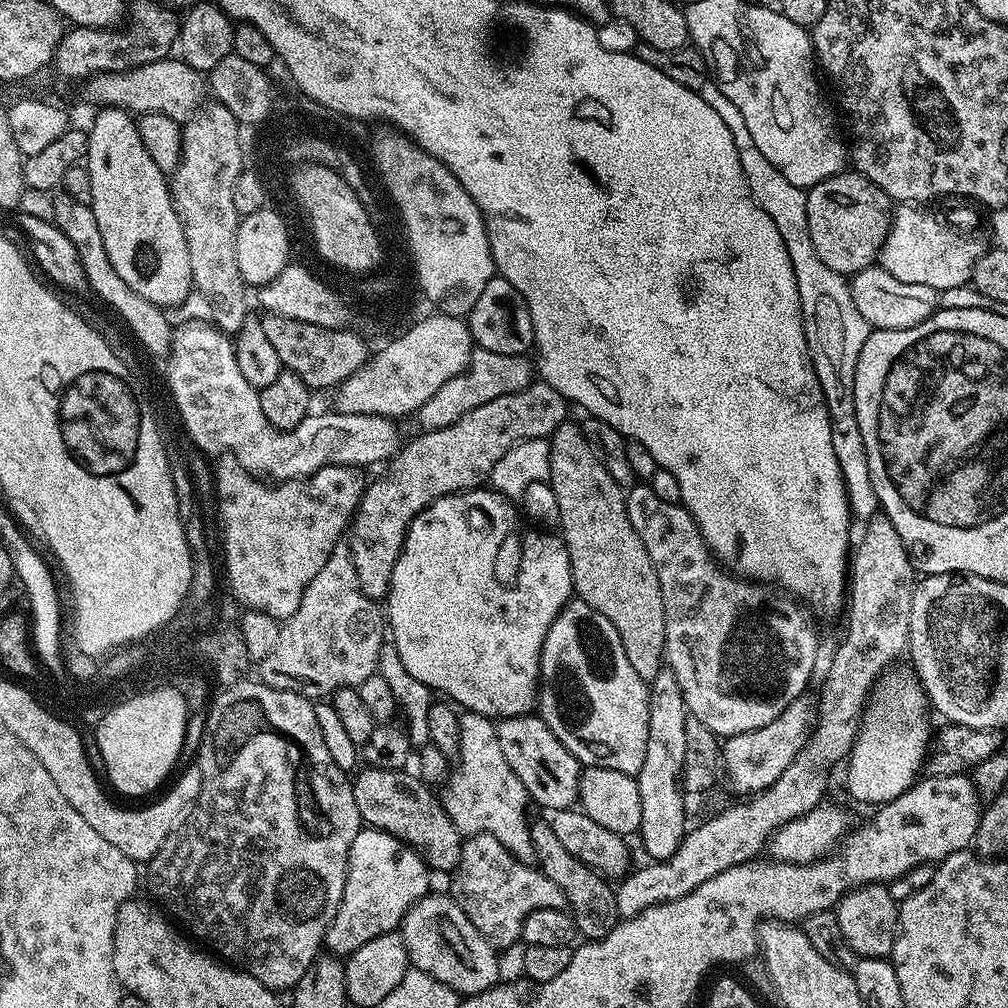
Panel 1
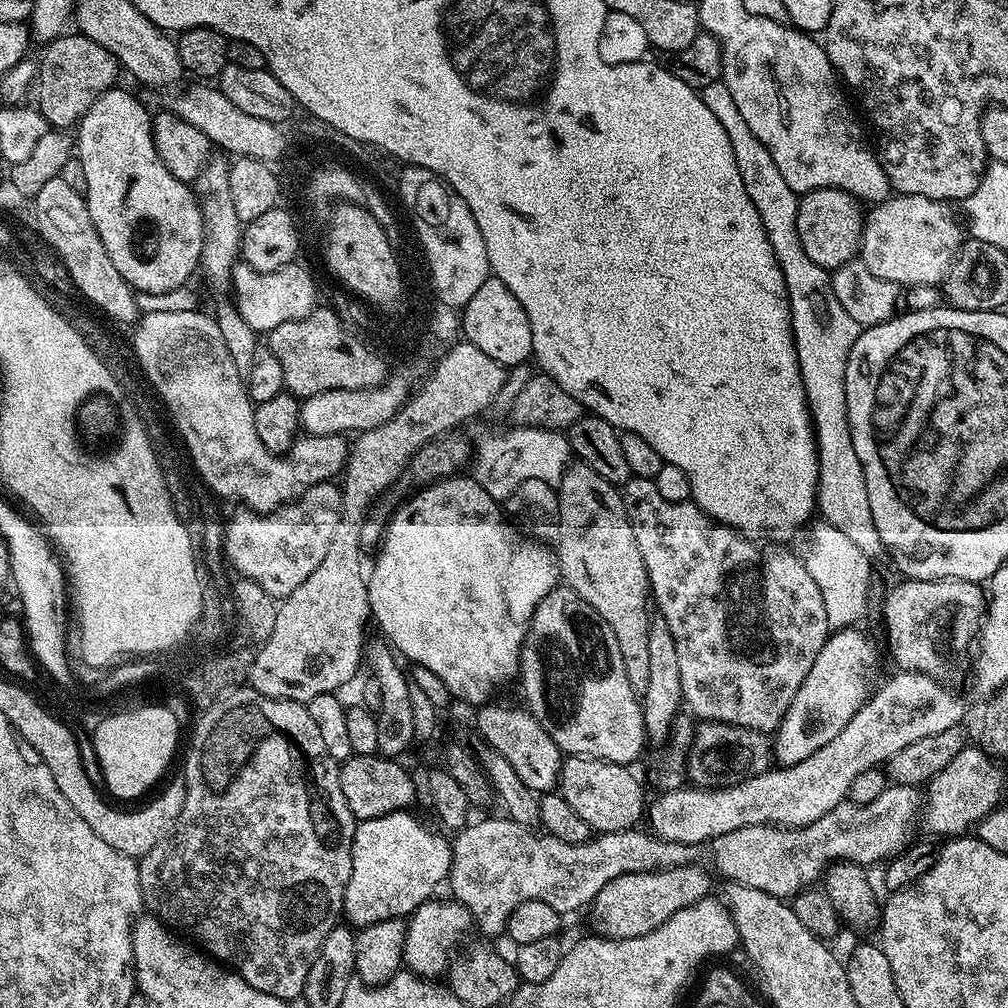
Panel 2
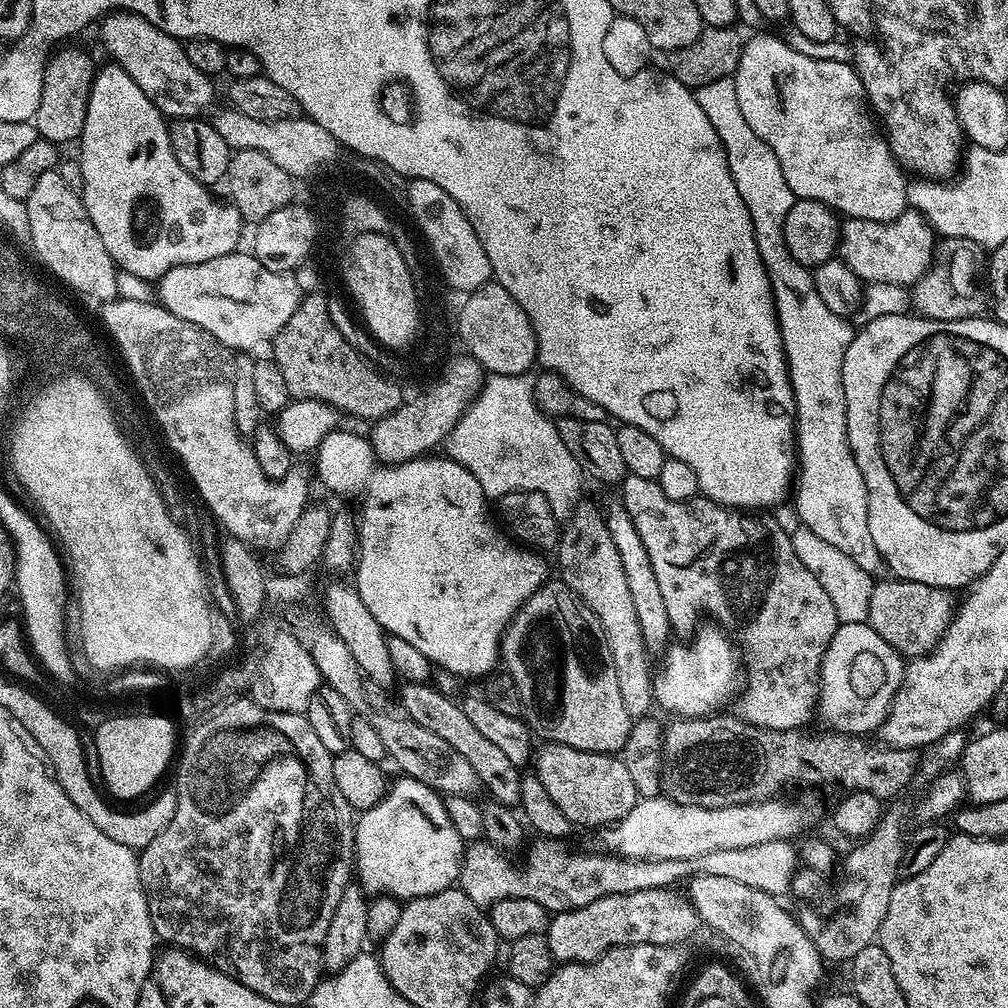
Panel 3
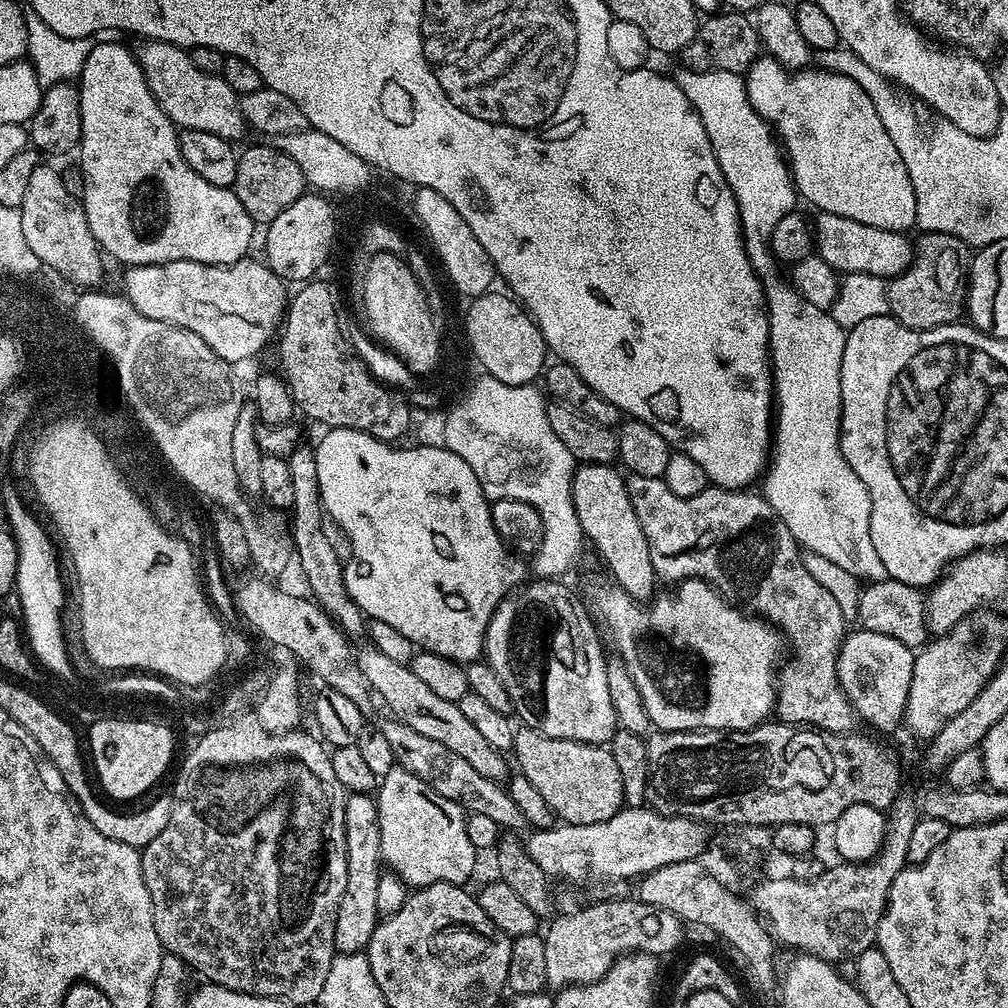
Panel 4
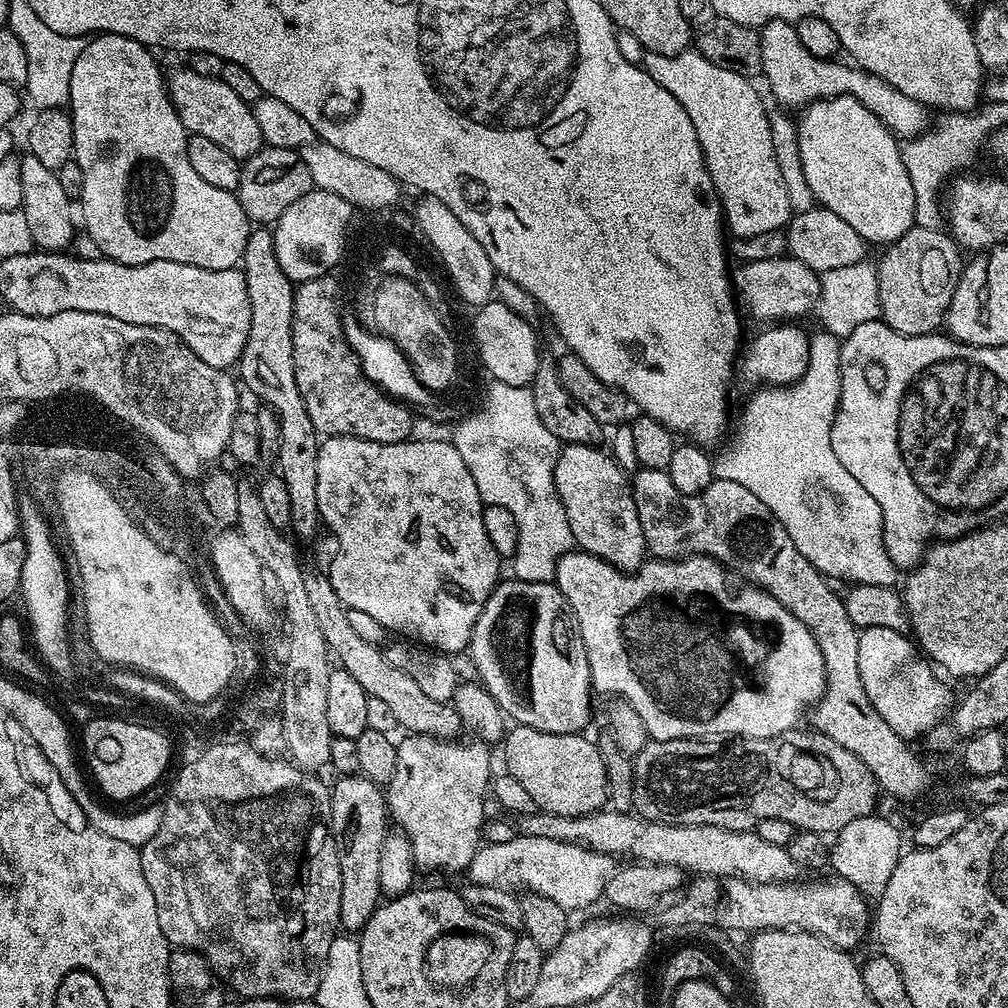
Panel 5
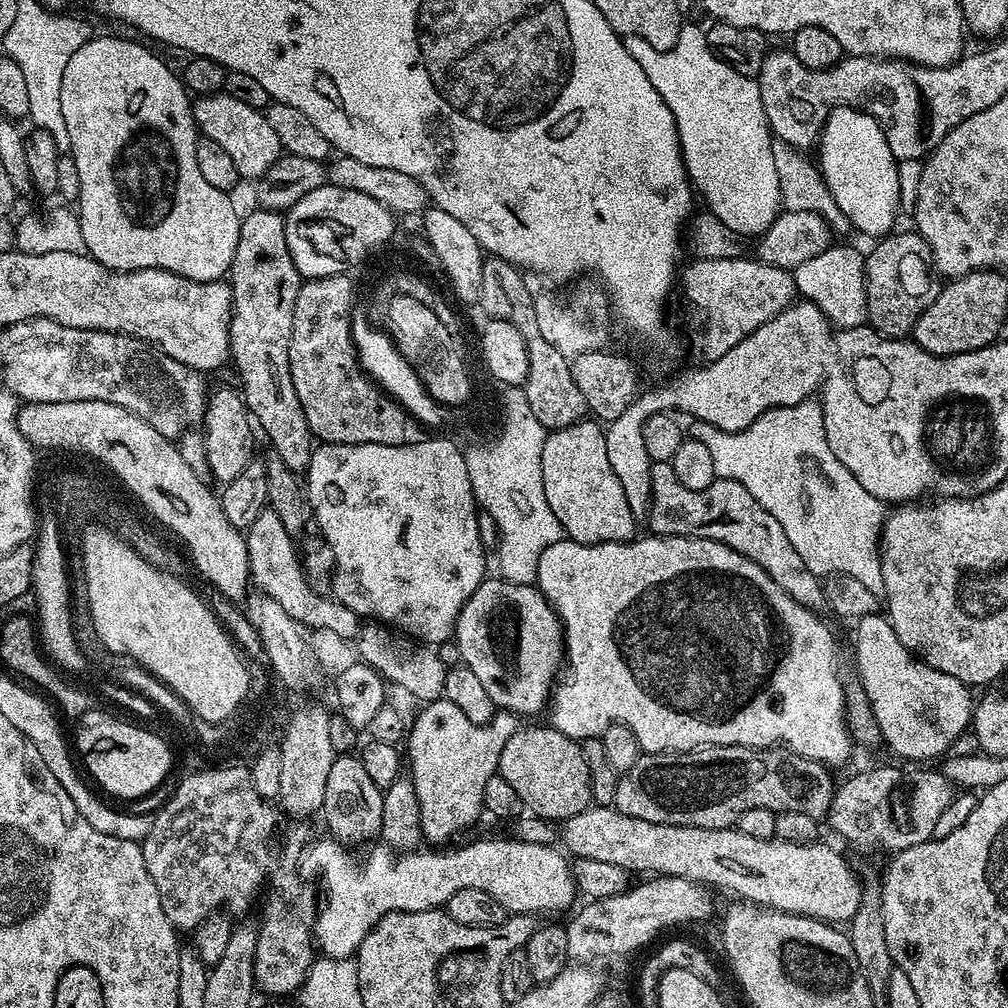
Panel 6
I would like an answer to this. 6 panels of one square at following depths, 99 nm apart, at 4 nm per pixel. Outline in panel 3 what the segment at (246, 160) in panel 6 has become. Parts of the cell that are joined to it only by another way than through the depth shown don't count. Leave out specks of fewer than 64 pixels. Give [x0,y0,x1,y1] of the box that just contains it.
[99,10,216,120]

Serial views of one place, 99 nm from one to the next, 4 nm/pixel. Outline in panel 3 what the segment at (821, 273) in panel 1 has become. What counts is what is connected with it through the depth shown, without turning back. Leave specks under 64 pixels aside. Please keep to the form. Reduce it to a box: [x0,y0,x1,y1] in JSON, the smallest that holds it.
[694,79,886,578]

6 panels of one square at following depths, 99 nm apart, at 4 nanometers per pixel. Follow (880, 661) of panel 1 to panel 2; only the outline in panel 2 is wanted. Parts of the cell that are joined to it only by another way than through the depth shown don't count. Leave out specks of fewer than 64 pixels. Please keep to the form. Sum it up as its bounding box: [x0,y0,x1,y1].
[591,864,713,940]

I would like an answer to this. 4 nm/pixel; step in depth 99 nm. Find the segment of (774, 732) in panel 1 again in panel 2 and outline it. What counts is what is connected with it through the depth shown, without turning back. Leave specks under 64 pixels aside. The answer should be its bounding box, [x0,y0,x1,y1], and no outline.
[774,627,880,765]

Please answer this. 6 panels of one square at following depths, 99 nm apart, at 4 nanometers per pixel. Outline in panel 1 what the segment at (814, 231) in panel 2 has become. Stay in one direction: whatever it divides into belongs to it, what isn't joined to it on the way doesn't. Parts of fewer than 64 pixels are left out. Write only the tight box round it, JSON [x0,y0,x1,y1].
[806,170,894,274]

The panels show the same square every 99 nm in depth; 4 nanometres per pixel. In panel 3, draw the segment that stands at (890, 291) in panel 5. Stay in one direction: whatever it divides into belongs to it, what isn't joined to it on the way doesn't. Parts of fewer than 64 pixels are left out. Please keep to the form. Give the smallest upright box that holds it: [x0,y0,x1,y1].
[911,237,990,320]

